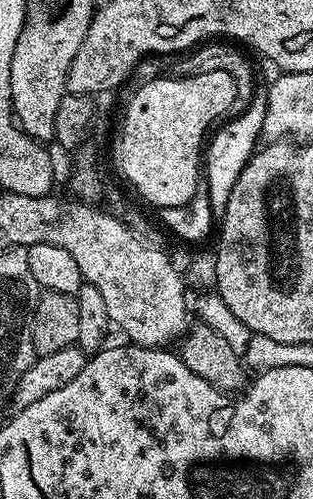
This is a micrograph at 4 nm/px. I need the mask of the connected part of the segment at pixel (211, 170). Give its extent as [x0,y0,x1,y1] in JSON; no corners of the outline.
[205,91,266,221]

